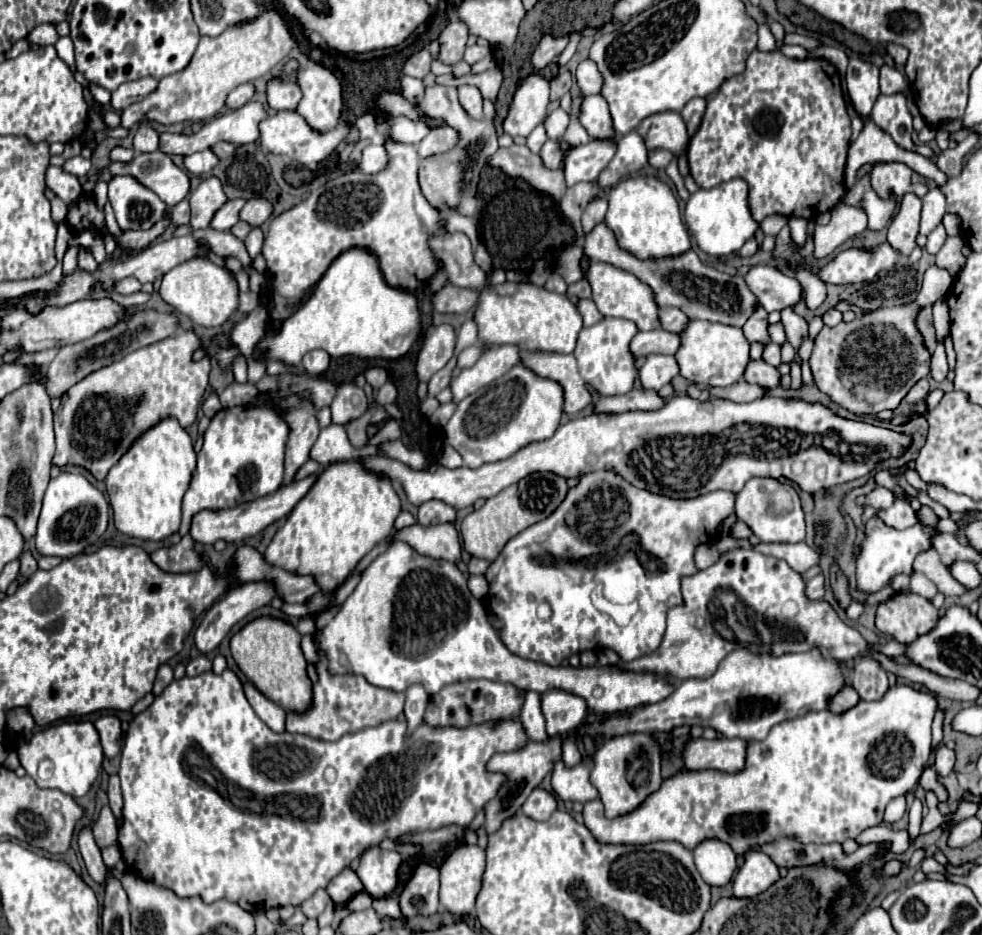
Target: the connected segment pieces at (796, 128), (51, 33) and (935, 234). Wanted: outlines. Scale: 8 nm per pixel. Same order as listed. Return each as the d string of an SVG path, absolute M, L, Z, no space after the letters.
M753 51L747 59L747 67L741 75L735 75L731 79L727 79L717 93L713 93L707 99L707 111L703 115L701 127L699 131L693 135L693 139L689 141L687 147L687 159L689 159L689 171L691 177L695 179L695 183L703 189L711 189L723 181L729 181L733 177L741 177L747 181L749 185L749 211L753 213L753 219L757 223L761 223L767 215L779 213L785 217L805 217L805 219L815 219L817 215L833 209L845 195L845 185L843 185L843 173L845 173L845 161L847 161L847 151L851 145L851 121L845 109L845 101L843 101L843 93L841 93L841 81L839 81L839 73L837 69L825 61L825 59L787 59L781 51L773 51L773 53L761 53L761 51Z
M45 23L45 25L37 25L37 29L33 29L33 33L29 33L27 41L31 45L55 45L59 39L57 31L53 25Z
M939 225L939 227L935 227L931 233L929 233L929 237L927 237L927 253L931 253L931 255L935 255L941 247L943 247L943 243L945 243L945 227L943 225Z

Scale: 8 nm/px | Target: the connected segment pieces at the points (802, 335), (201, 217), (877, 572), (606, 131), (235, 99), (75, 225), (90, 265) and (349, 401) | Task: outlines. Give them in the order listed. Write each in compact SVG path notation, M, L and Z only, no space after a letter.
M791 307L783 309L781 311L781 323L785 327L785 333L787 333L787 341L793 345L795 349L795 363L803 365L803 359L799 357L799 347L803 343L803 339L807 339L807 321L803 317L799 317Z
M207 177L201 181L197 189L189 193L189 203L191 203L191 221L189 225L193 229L207 229L209 221L213 219L213 213L227 201L221 181L217 177Z
M921 505L921 509L917 511L917 523L913 527L907 527L903 531L887 527L883 523L883 519L879 519L877 515L873 515L867 525L865 525L865 541L859 547L857 559L855 559L855 577L857 577L857 589L865 595L877 593L883 587L891 585L893 579L899 573L911 575L913 573L913 561L921 551L929 551L933 545L933 537L937 533L937 523L939 517L933 513L931 507Z
M589 95L583 97L583 107L581 107L581 125L589 133L591 139L599 141L613 141L617 137L613 129L613 119L609 117L609 107L607 101L601 95Z
M243 83L243 85L239 85L235 91L231 91L229 93L229 97L227 97L227 109L239 109L241 105L245 105L245 103L249 103L251 101L251 97L253 97L253 93L255 93L255 87L253 87L253 83Z
M81 197L77 203L69 207L67 213L67 223L71 225L73 231L83 231L83 229L93 229L101 233L101 227L105 223L103 211L95 205L91 197Z
M79 247L79 255L77 255L77 265L81 267L81 269L85 269L85 271L93 271L95 267L97 267L97 263L95 263L95 259L93 259L93 255L85 249L85 247Z
M341 383L337 385L337 393L329 405L333 423L345 425L351 419L361 417L367 411L367 397L361 387L355 383Z

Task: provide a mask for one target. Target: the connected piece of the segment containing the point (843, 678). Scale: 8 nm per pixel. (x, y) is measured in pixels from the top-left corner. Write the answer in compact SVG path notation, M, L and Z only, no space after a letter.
M749 649L733 651L717 669L715 675L711 675L705 681L689 679L683 681L665 701L645 705L643 709L629 709L629 717L615 715L607 719L605 723L591 723L583 725L581 733L603 733L605 737L613 735L625 735L625 733L651 733L651 731L669 731L671 727L681 725L703 725L713 727L725 737L741 737L747 741L763 741L773 725L779 725L783 721L791 721L795 717L801 717L809 711L821 711L829 709L829 701L851 683L851 667L847 661L841 659L825 659L819 649L811 649L807 653L783 653L783 655L771 655L771 653L749 653Z

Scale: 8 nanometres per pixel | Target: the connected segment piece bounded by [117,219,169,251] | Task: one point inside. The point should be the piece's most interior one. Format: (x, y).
(135, 240)

